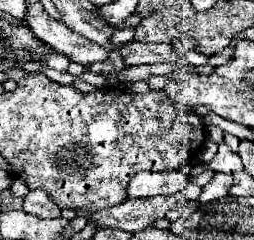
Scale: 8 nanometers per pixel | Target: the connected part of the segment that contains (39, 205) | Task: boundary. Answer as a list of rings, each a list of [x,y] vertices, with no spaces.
[[[34,189],[24,197],[24,211],[32,213],[40,219],[54,219],[60,217],[58,205],[50,199],[50,195],[44,189]]]

